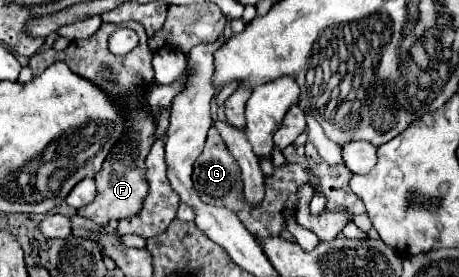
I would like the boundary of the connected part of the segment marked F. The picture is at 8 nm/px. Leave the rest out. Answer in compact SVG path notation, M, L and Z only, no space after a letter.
M129 22L125 26L139 34L139 44L129 52L129 54L133 54L133 52L139 54L139 64L137 66L131 66L133 58L129 54L115 56L107 48L109 36L119 28L117 24L103 24L91 38L75 40L63 52L55 52L53 48L51 50L41 50L35 56L31 56L31 62L29 62L29 68L33 70L33 76L43 74L43 70L49 68L55 62L65 62L73 72L77 72L79 76L83 76L85 80L89 80L97 88L101 88L115 102L115 106L121 110L121 114L125 118L127 130L125 130L123 140L119 140L113 146L111 154L103 162L101 172L95 174L97 198L89 206L79 208L79 216L85 216L85 218L93 220L95 224L99 224L99 226L107 226L109 220L121 220L121 218L135 216L143 208L143 200L147 196L145 158L149 154L149 148L155 142L155 128L157 128L157 120L153 120L153 114L149 112L149 108L145 104L145 92L147 92L149 84L155 82L155 72L153 72L153 66L151 66L153 52L147 46L147 34L145 34L145 28L141 24Z

